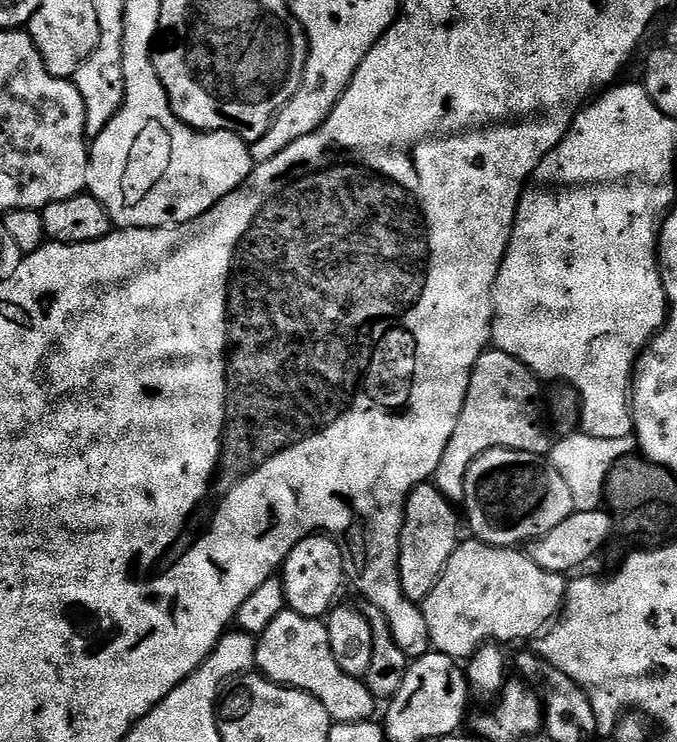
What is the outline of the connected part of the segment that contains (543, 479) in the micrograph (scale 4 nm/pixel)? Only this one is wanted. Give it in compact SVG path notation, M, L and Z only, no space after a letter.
M495 448L494 450L486 450L481 456L474 458L470 470L466 470L462 507L468 511L468 520L466 516L467 531L469 528L469 530L472 531L469 533L471 533L475 539L482 541L483 544L493 544L496 548L516 548L517 546L524 546L531 541L537 540L539 536L550 534L550 530L554 530L554 526L562 526L562 522L566 522L566 518L572 515L574 511L574 502L570 499L570 489L566 487L566 482L562 482L562 474L558 474L558 470L554 470L554 466L545 459L545 457L526 454L518 450Z

